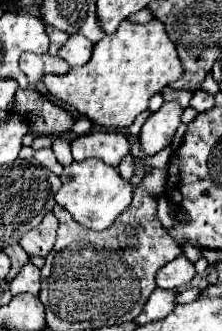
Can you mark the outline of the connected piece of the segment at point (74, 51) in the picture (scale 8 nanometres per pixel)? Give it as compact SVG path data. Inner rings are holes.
M71 35L59 49L59 57L69 63L69 67L83 67L89 63L93 43L83 35Z

